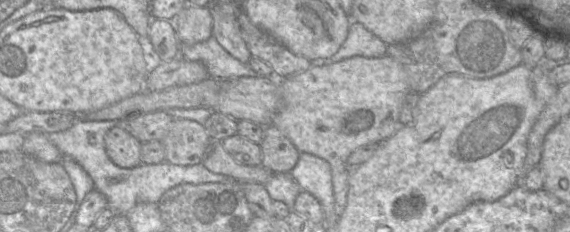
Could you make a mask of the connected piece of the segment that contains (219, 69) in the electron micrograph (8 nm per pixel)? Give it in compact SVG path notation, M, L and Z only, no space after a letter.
M215 36L194 45L181 43L180 56L189 61L202 62L214 79L234 79L240 77L259 77L249 66L230 55Z

